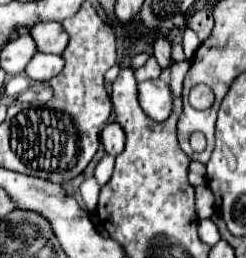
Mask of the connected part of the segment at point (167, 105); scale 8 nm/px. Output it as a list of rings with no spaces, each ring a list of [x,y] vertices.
[[[147,80],[139,84],[139,104],[147,116],[157,122],[163,122],[171,114],[173,94],[163,80]]]

